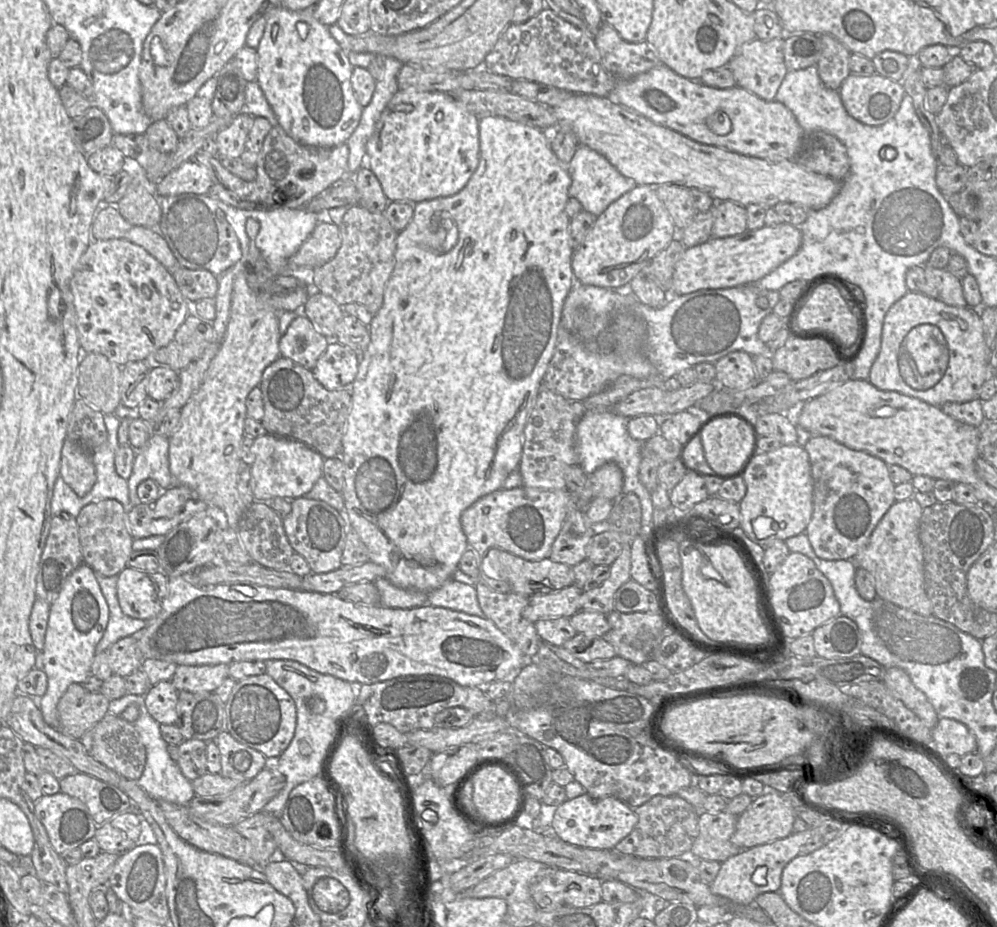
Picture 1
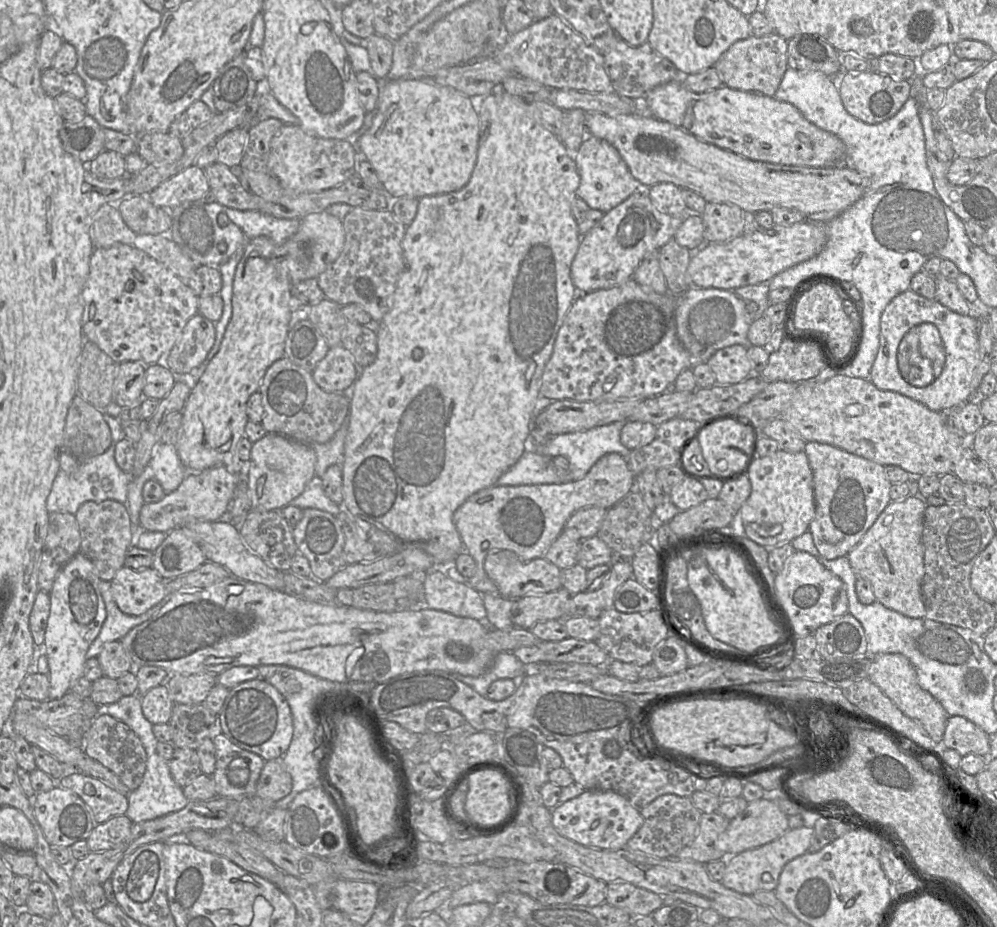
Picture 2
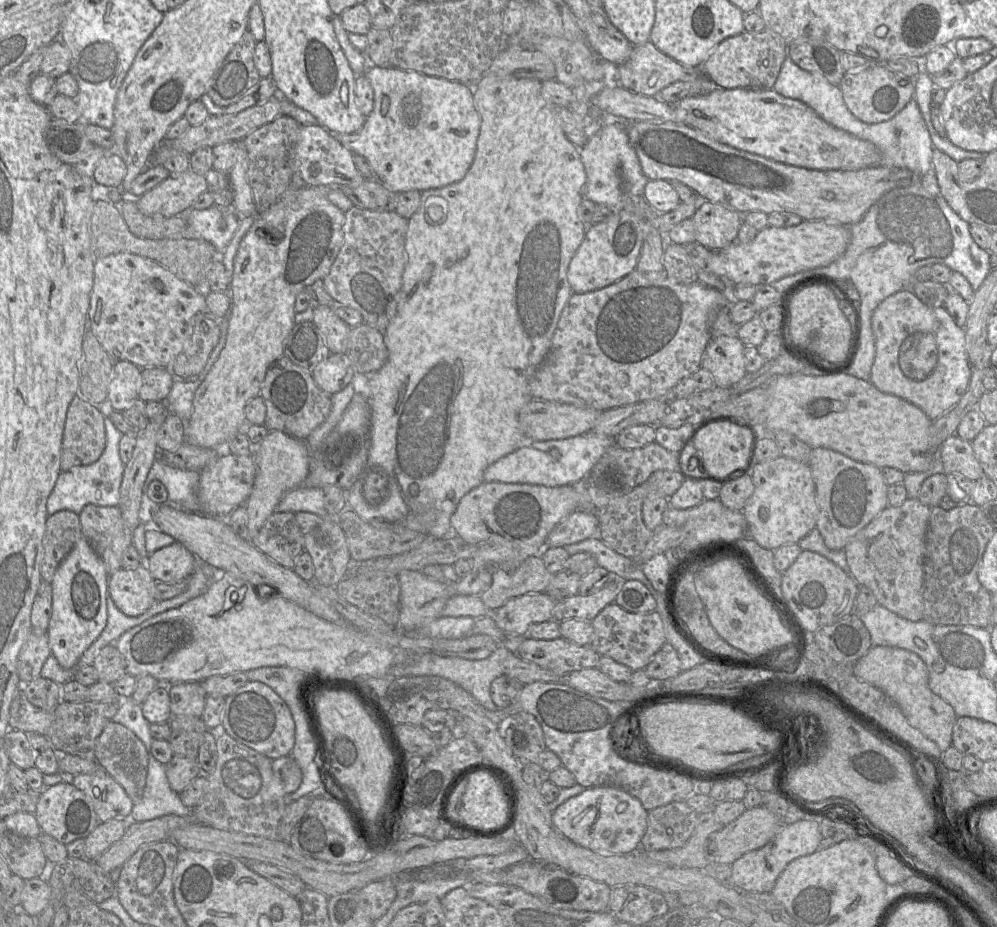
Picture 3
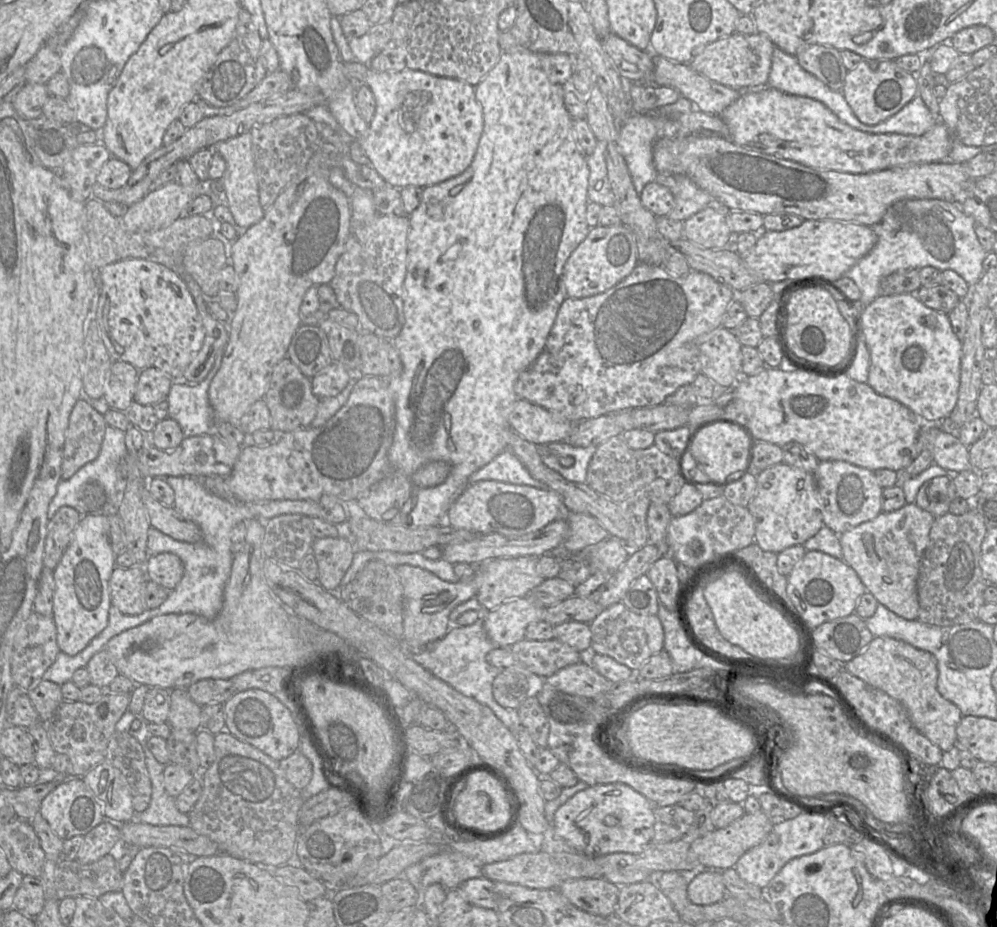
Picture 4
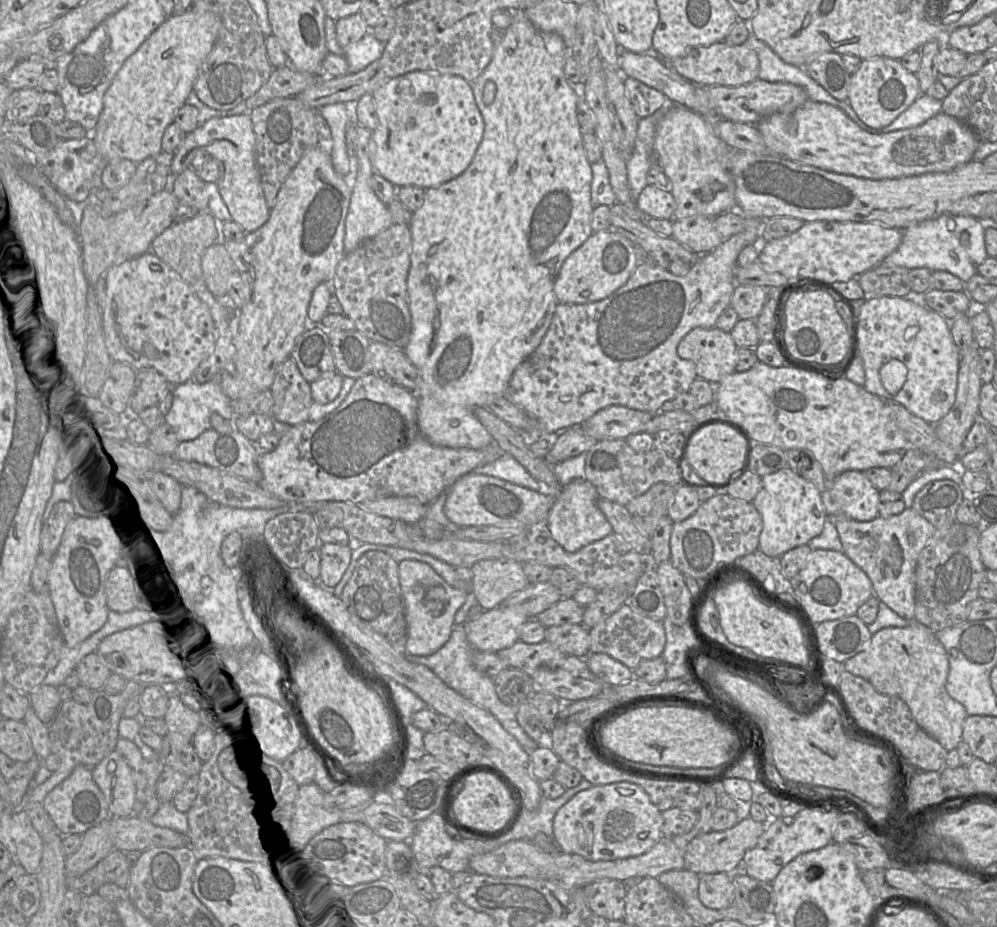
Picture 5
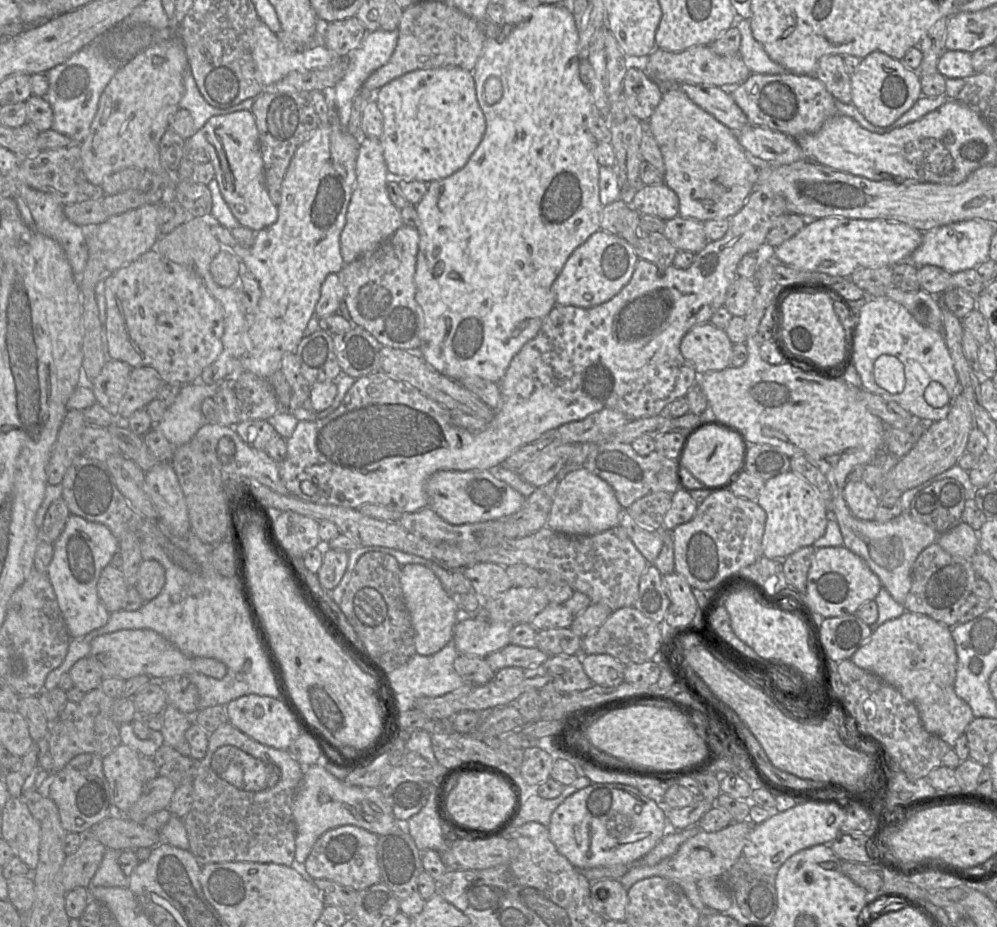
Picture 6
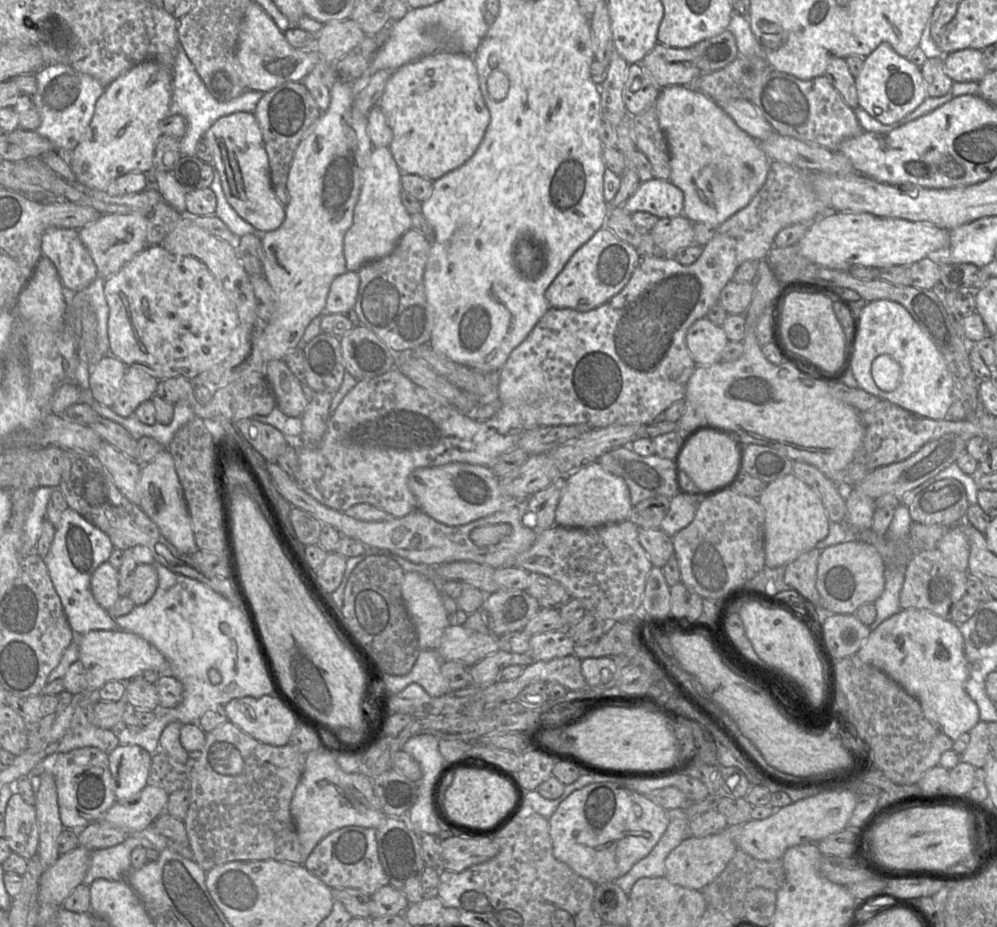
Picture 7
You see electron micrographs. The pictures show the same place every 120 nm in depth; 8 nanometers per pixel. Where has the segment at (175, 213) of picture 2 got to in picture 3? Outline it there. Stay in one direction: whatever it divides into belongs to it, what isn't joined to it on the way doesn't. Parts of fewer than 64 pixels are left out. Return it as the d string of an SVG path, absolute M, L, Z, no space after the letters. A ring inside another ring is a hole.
M212 205L206 209L191 208L185 214L187 229L184 238L203 239L211 242L218 252L223 252L233 238L238 226L237 216L233 223L227 223L225 231L219 229L219 221L223 219L219 206Z

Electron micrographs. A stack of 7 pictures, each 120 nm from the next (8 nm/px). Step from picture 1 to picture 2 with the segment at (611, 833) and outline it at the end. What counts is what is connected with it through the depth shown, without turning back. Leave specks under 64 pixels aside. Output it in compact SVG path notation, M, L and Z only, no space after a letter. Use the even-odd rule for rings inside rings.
M585 790L551 810L553 826L566 838L581 845L605 850L624 848L643 824L640 810L623 795L611 790Z

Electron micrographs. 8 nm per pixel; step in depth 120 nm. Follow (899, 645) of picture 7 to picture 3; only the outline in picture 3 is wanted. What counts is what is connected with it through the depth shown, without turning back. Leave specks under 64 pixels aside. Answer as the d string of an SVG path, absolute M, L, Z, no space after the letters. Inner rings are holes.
M872 646L863 657L853 664L853 675L885 693L897 704L908 723L935 742L942 753L952 746L952 731L958 717L952 706L930 689L927 667L917 654L897 647Z

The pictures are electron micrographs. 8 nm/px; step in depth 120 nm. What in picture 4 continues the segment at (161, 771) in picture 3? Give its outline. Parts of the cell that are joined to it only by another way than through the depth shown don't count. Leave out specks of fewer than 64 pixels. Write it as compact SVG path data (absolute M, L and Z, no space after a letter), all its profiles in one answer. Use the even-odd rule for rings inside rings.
M152 752L145 753L152 787L151 800L147 809L135 814L135 819L151 825L189 826L189 816L177 809L175 798L164 787L165 765L159 763Z

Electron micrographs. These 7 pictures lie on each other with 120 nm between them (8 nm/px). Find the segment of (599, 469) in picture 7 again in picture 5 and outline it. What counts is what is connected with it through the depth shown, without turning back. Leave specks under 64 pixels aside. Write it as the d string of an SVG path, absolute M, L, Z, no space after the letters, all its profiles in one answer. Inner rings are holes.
M585 478L575 479L557 492L545 525L552 538L567 552L576 552L612 533L611 524L597 506L598 498L595 487Z

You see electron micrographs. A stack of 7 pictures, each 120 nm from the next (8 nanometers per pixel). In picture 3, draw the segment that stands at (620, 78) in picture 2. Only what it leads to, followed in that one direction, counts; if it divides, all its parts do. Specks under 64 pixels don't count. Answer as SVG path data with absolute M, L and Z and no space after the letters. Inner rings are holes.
M650 41L634 45L628 60L617 66L617 84L645 96L656 96L662 89L674 82L694 81L699 77L704 77L704 72L700 68L680 64L658 50Z

